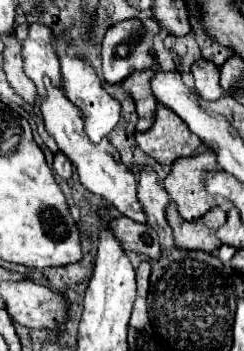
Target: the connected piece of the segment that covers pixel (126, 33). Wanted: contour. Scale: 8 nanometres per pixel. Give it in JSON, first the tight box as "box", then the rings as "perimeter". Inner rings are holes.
{"box":[102,16,160,84],"perimeter":[[[152,16],[130,18],[130,20],[112,24],[102,42],[102,70],[104,70],[106,82],[116,84],[116,82],[122,82],[126,76],[130,76],[130,72],[154,68],[156,66],[156,50],[154,50],[152,40],[158,32],[160,32],[160,24]]]}

